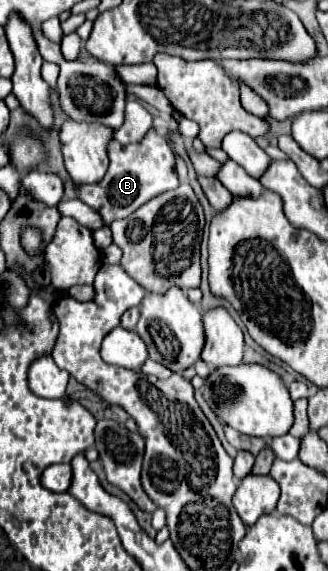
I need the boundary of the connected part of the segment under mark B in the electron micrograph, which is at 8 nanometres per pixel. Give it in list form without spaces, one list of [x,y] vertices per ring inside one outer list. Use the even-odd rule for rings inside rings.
[[[149,129],[139,143],[121,145],[117,141],[111,141],[107,147],[107,153],[109,153],[109,169],[103,181],[95,185],[75,183],[77,199],[87,203],[91,209],[95,209],[101,215],[105,225],[111,225],[117,219],[129,217],[149,199],[169,189],[177,189],[179,185],[177,173],[175,173],[175,155],[167,145],[167,141],[161,135],[157,135],[155,129]]]

